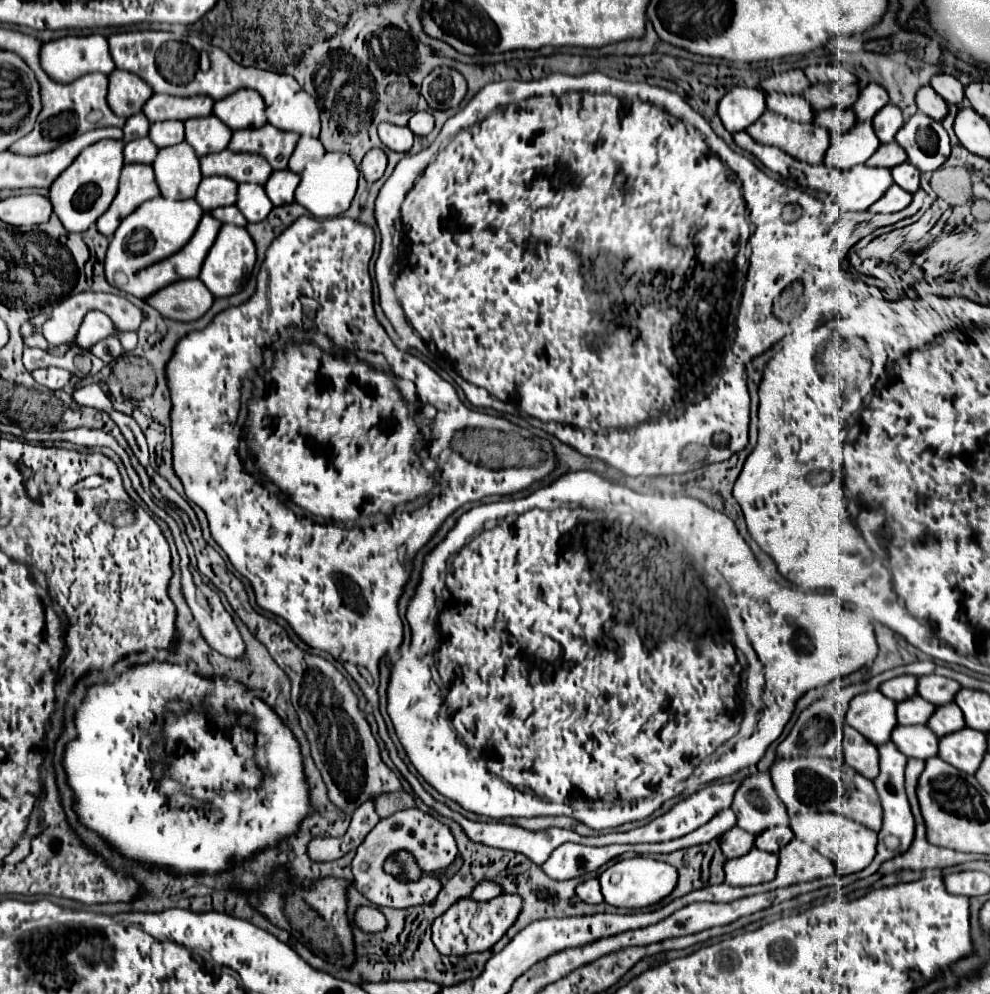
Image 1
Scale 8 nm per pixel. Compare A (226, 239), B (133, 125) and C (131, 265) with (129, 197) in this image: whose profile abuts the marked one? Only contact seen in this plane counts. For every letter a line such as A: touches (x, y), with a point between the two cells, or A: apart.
A: apart
B: apart
C: touches (132, 212)

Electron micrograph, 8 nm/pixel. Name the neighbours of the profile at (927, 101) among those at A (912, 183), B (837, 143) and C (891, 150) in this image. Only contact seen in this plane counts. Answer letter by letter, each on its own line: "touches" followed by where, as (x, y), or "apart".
A: apart
B: apart
C: apart

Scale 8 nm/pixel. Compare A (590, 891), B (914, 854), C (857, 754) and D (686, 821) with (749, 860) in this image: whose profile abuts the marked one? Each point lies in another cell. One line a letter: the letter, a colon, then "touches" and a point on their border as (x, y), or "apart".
A: apart
B: apart
C: apart
D: apart

